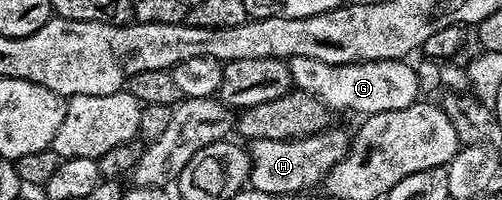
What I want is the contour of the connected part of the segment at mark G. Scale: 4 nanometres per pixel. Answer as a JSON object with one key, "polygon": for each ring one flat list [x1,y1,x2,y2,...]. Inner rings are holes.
{"polygon":[[292,57,288,61,290,74,294,85,303,93,311,93,317,97,323,105,334,109,347,109,350,113,362,113,361,115,373,115,384,111,400,111,400,107,408,107,419,100,420,92,417,87,417,71,409,60,384,59,383,61,353,61,347,65,333,65,324,63,320,59,308,59,307,57]]}

